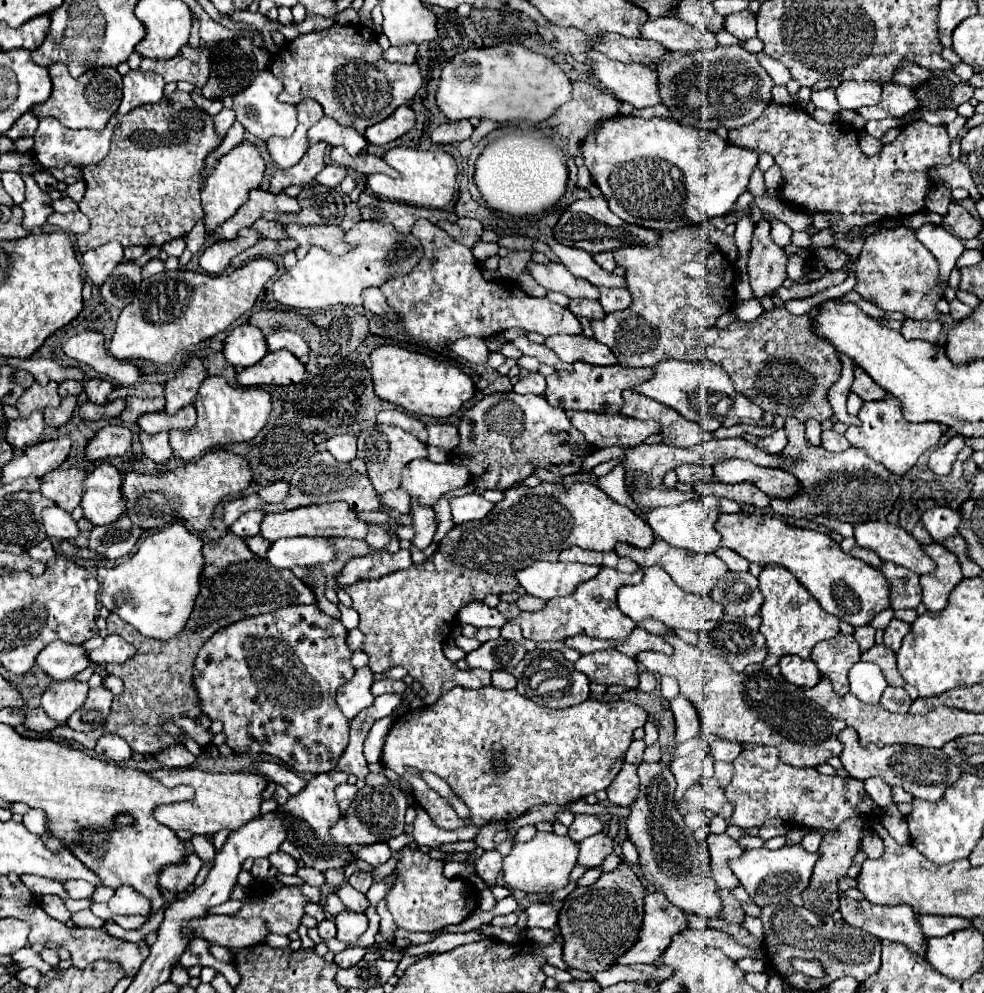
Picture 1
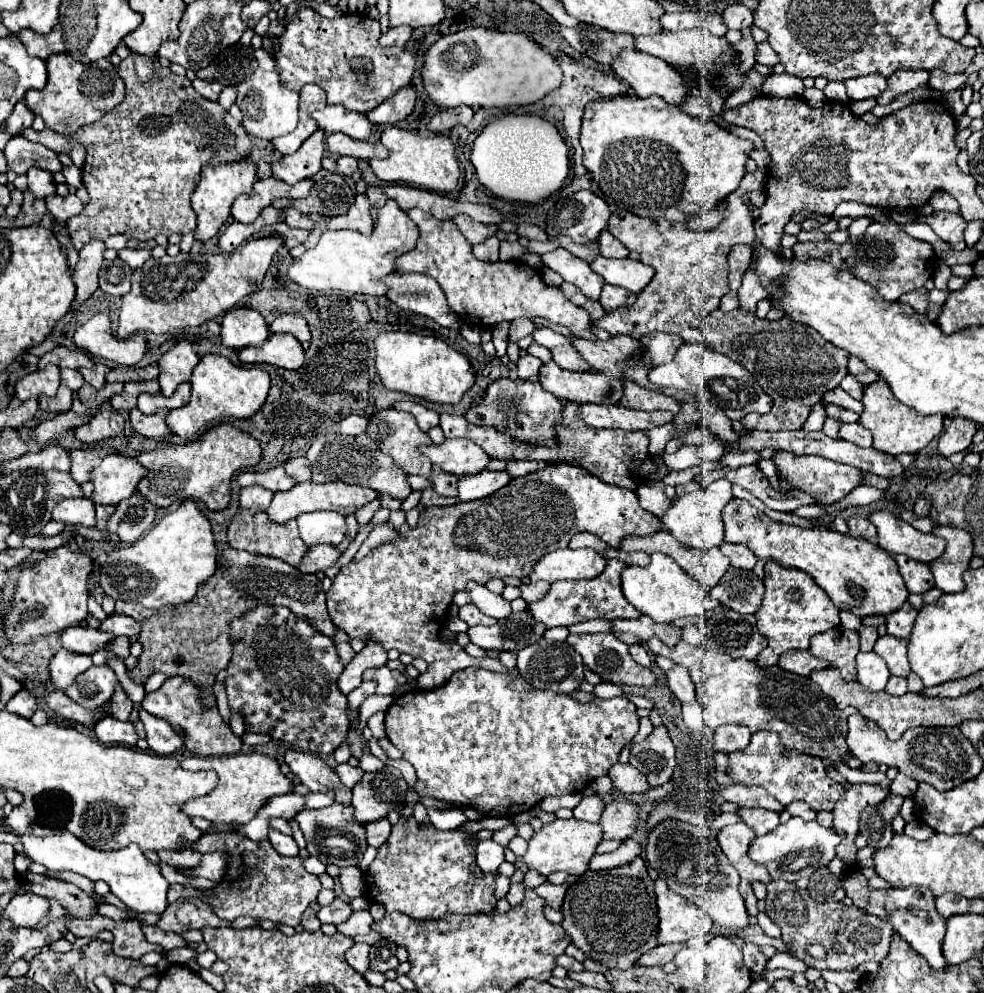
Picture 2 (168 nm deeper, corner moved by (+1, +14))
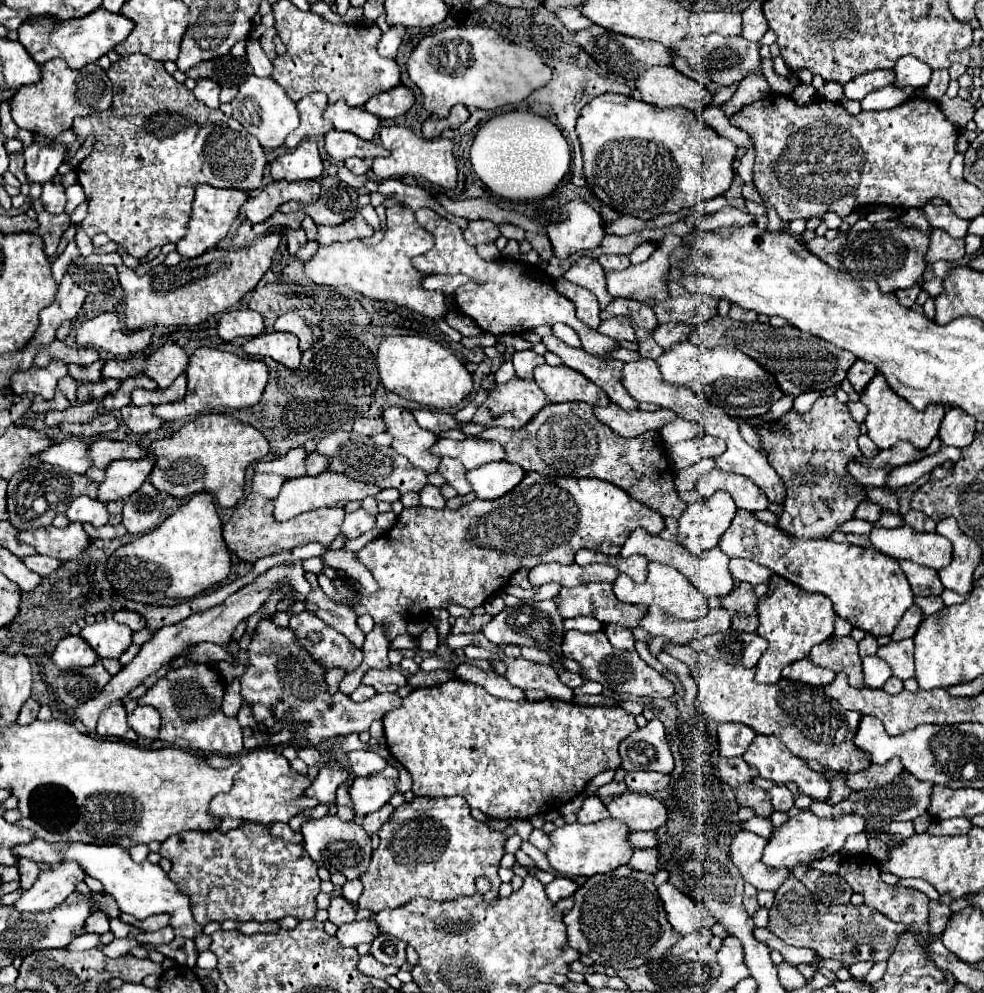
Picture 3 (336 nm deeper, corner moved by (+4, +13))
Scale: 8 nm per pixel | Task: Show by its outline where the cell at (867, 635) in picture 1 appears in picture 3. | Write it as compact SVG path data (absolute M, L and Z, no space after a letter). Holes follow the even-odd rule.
M865 635L865 639L859 641L859 655L861 657L873 655L877 649L879 649L879 645L877 645L877 639L873 635Z

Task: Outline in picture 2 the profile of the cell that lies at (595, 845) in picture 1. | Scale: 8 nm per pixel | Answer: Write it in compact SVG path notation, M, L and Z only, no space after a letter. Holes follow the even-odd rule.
M626 798L606 804L600 820L606 840L626 840L638 826L638 804Z

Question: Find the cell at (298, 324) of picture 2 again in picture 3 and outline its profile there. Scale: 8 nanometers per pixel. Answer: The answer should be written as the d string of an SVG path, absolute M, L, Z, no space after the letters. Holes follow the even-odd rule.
M287 311L281 317L277 317L277 321L273 323L273 329L275 331L287 331L287 333L297 335L297 339L301 341L301 351L307 351L311 347L311 343L313 343L311 329L303 321L303 317L297 315L295 311Z

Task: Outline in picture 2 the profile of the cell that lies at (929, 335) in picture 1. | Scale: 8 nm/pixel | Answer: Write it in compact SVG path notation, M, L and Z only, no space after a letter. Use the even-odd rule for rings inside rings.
M920 288L920 290L912 290L904 296L900 296L900 302L904 304L910 304L916 312L924 314L926 308L928 308L928 290L926 288Z

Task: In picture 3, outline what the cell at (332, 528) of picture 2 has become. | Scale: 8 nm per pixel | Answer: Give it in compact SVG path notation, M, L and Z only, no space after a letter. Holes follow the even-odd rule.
M359 509L355 513L345 513L345 519L341 523L341 531L339 535L345 537L345 541L349 539L357 539L361 537L363 533L371 531L375 527L375 517L371 517L365 509Z

